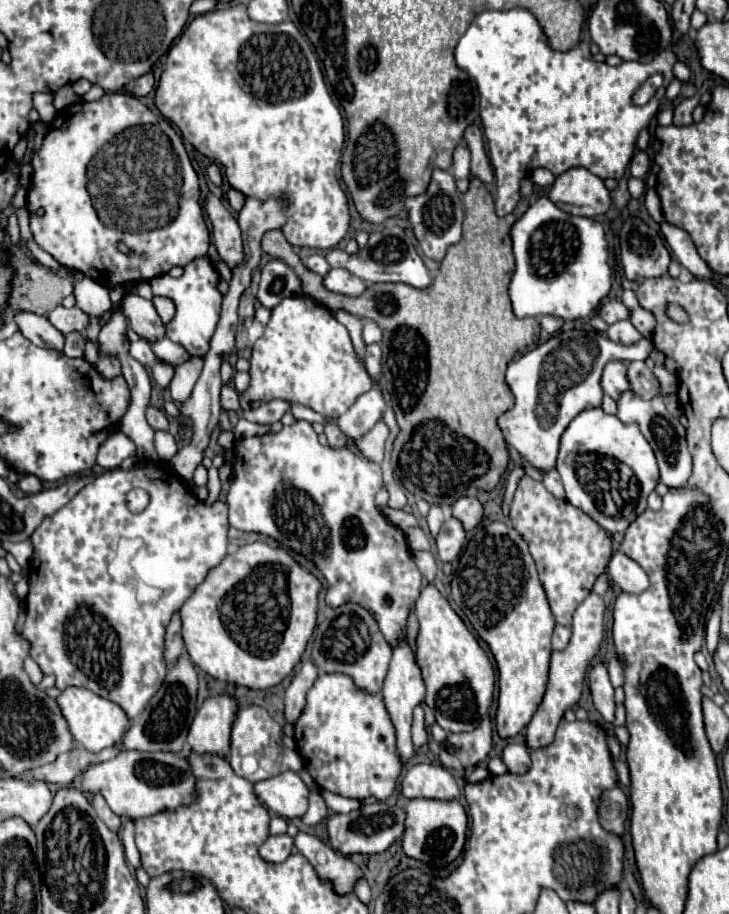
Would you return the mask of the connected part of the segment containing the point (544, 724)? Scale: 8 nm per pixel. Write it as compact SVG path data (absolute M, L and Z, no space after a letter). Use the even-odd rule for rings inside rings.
M589 595L577 607L577 611L573 615L571 641L569 641L567 649L563 649L563 653L553 651L551 667L549 667L549 685L547 685L543 703L539 705L539 709L533 715L533 719L525 727L525 745L527 745L529 751L535 751L535 749L551 745L553 737L555 737L555 729L557 729L563 713L567 709L571 709L579 701L581 689L583 689L583 681L585 681L585 673L587 673L587 665L595 657L605 633L604 615L605 603L603 603L603 599L599 595Z

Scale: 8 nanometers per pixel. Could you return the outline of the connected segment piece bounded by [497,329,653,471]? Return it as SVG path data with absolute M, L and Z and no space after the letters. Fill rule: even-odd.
M561 331L557 337L541 343L539 349L531 349L535 353L535 361L521 357L521 393L517 391L517 401L513 409L499 417L499 429L509 447L517 449L525 461L529 461L539 471L555 469L559 439L565 427L577 417L581 411L589 407L601 407L601 371L613 359L647 359L653 349L649 339L639 339L637 343L623 345L615 343L609 337L597 331ZM567 367L567 369L555 369Z

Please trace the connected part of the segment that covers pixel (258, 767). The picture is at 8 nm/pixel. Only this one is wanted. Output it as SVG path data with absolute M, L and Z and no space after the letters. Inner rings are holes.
M245 705L239 709L239 717L235 719L233 731L231 731L231 753L229 763L235 773L249 779L251 783L269 779L281 771L281 751L283 751L283 731L273 721L273 717L257 705ZM245 763L251 763L249 767Z

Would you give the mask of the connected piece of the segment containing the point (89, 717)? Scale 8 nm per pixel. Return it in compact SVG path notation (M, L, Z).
M83 687L65 689L57 697L57 703L63 709L63 715L67 717L67 723L69 723L69 729L71 729L75 741L79 741L79 745L83 745L87 751L99 753L99 751L111 747L113 743L121 741L121 737L125 735L125 731L129 727L129 717L117 703L99 697L99 695L91 693L89 689L83 689Z

